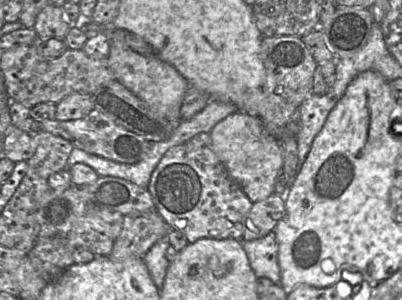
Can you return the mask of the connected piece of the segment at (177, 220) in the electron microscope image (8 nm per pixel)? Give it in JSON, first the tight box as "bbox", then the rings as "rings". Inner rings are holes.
{"bbox":[148,133,253,243],"rings":[[[200,133],[169,149],[153,171],[148,190],[157,212],[171,229],[182,232],[189,243],[201,238],[241,240],[245,229],[245,218],[253,205],[243,190],[229,177],[225,167],[215,155],[209,133]]]}

